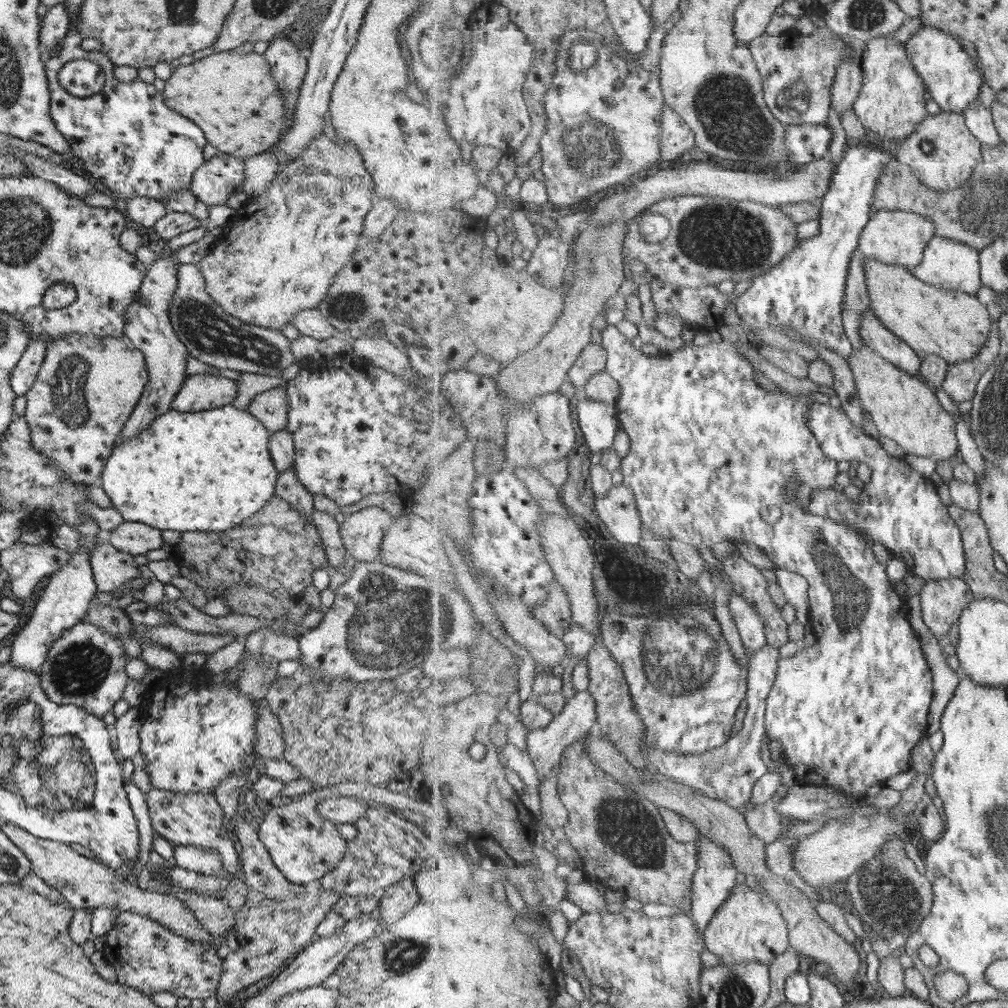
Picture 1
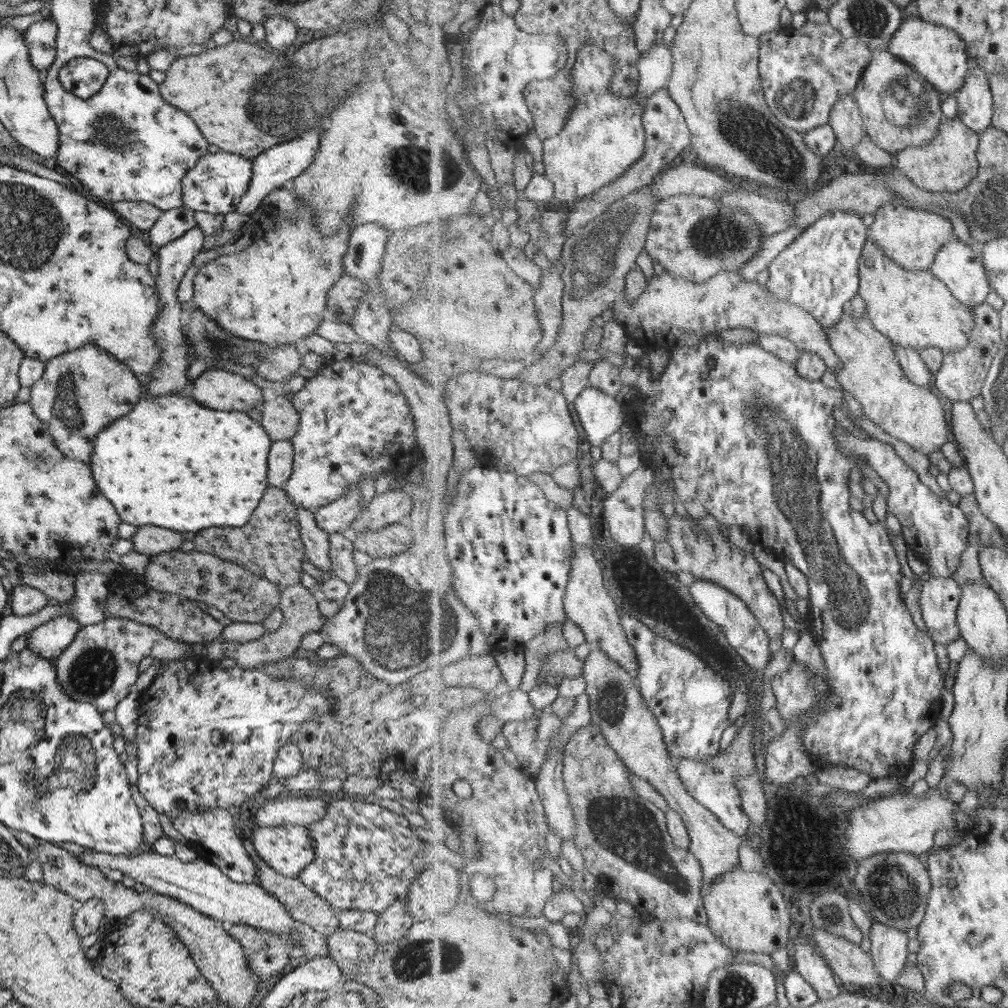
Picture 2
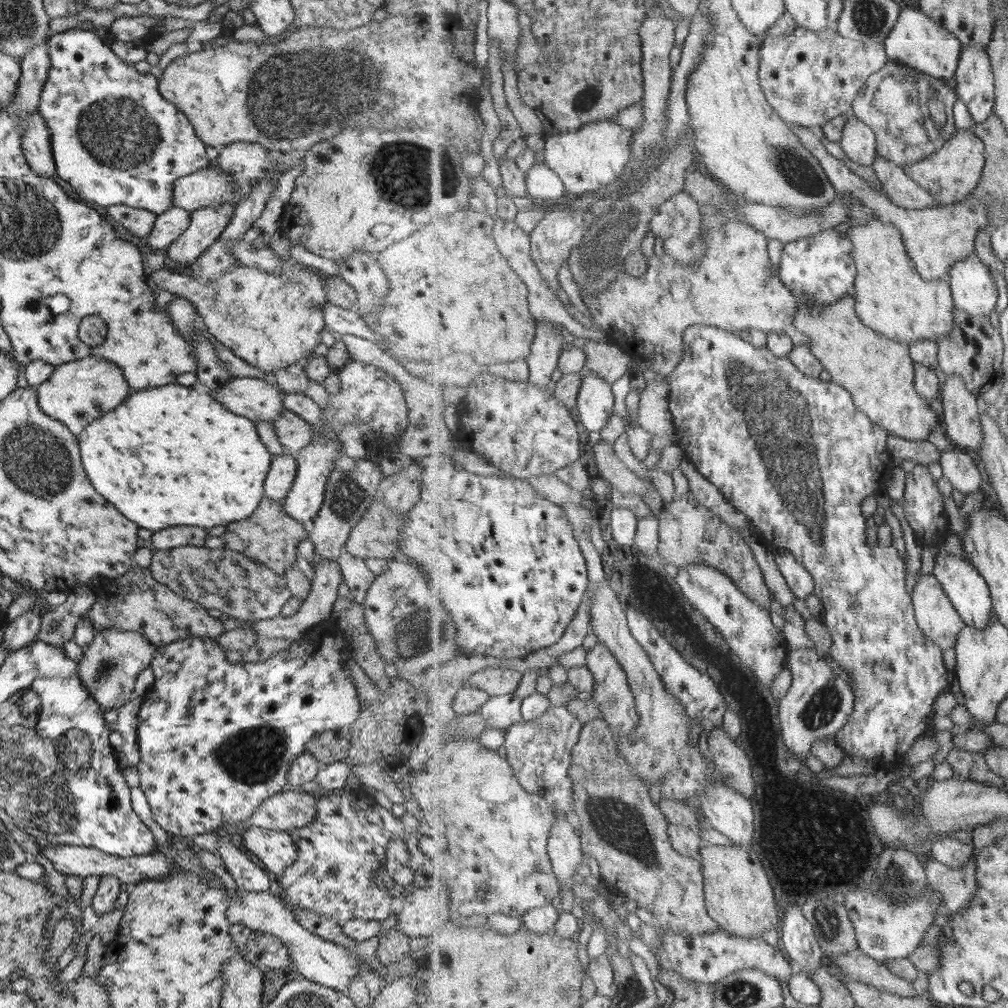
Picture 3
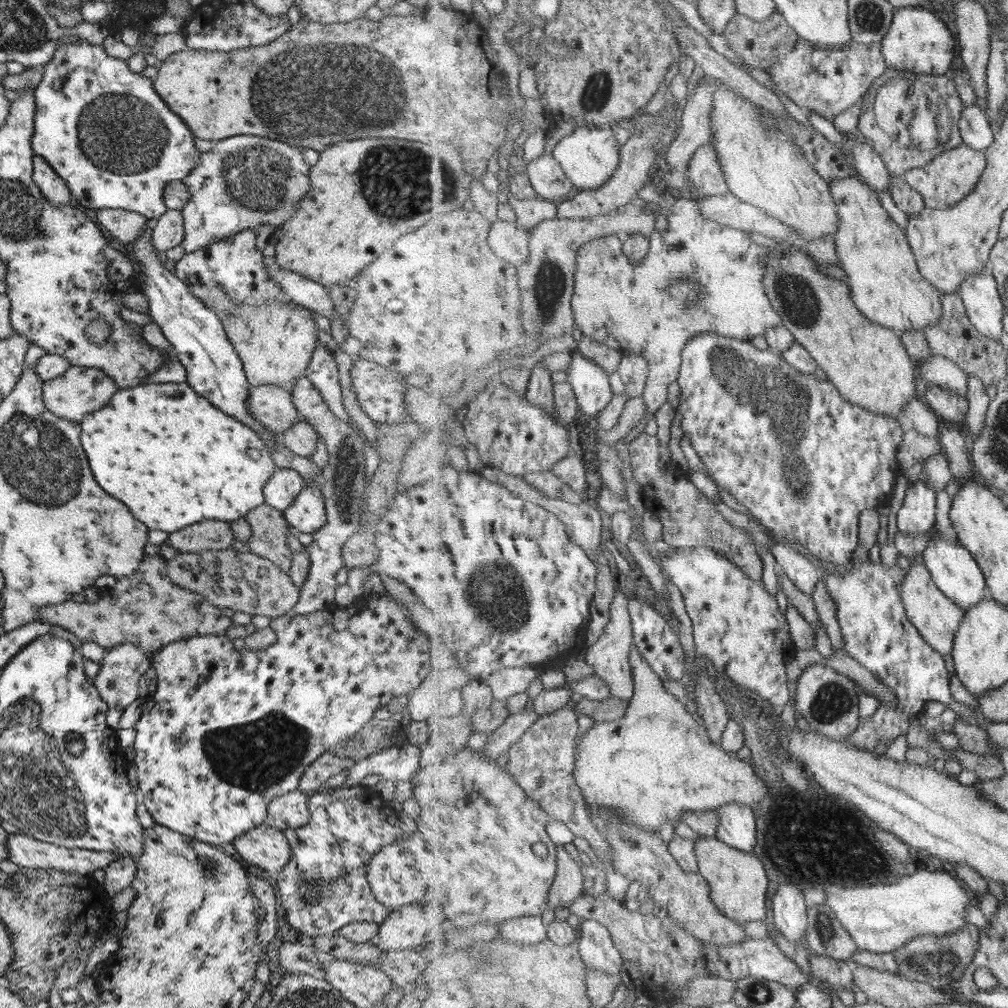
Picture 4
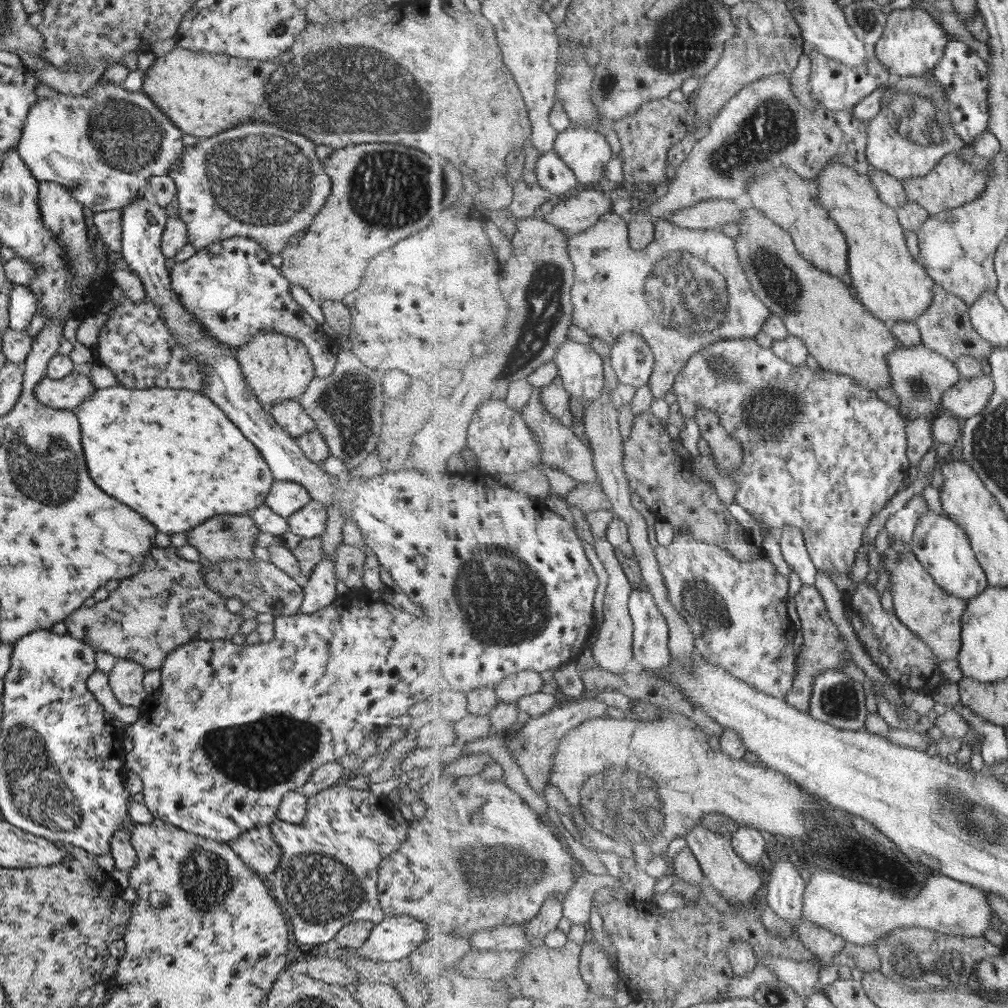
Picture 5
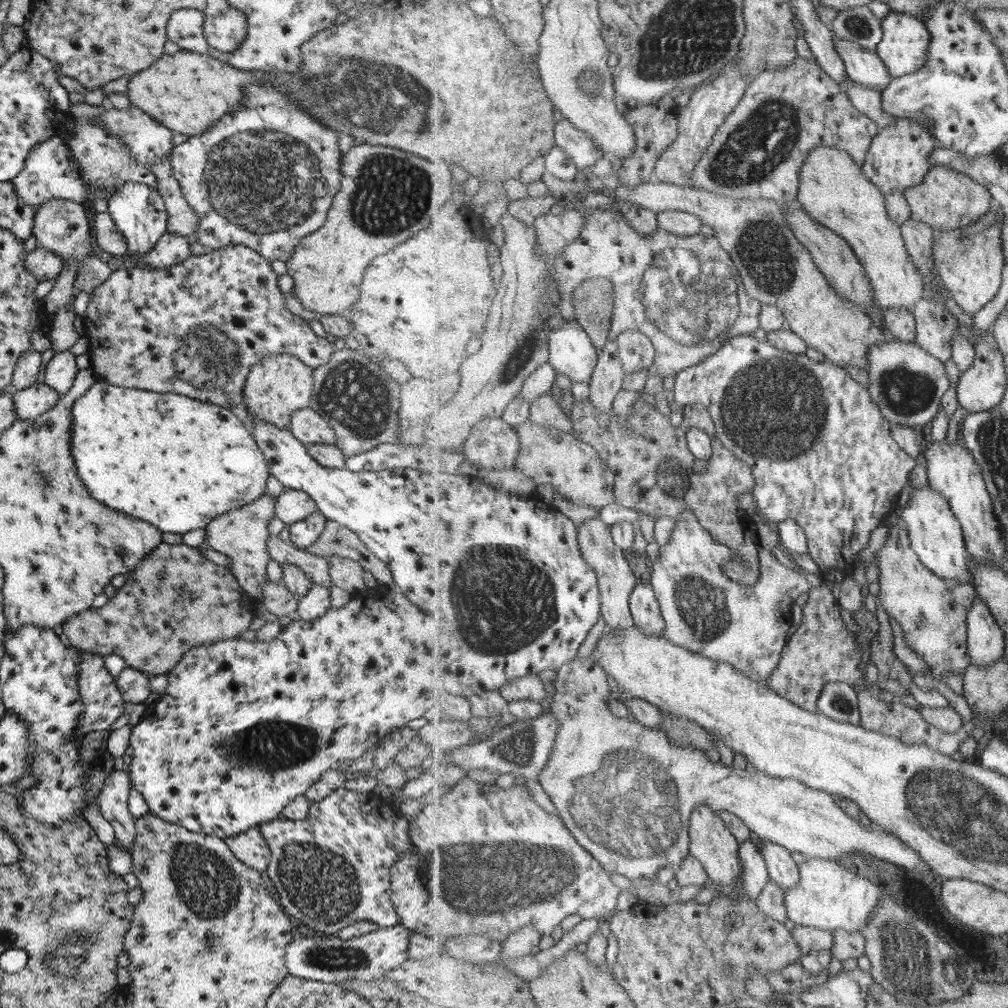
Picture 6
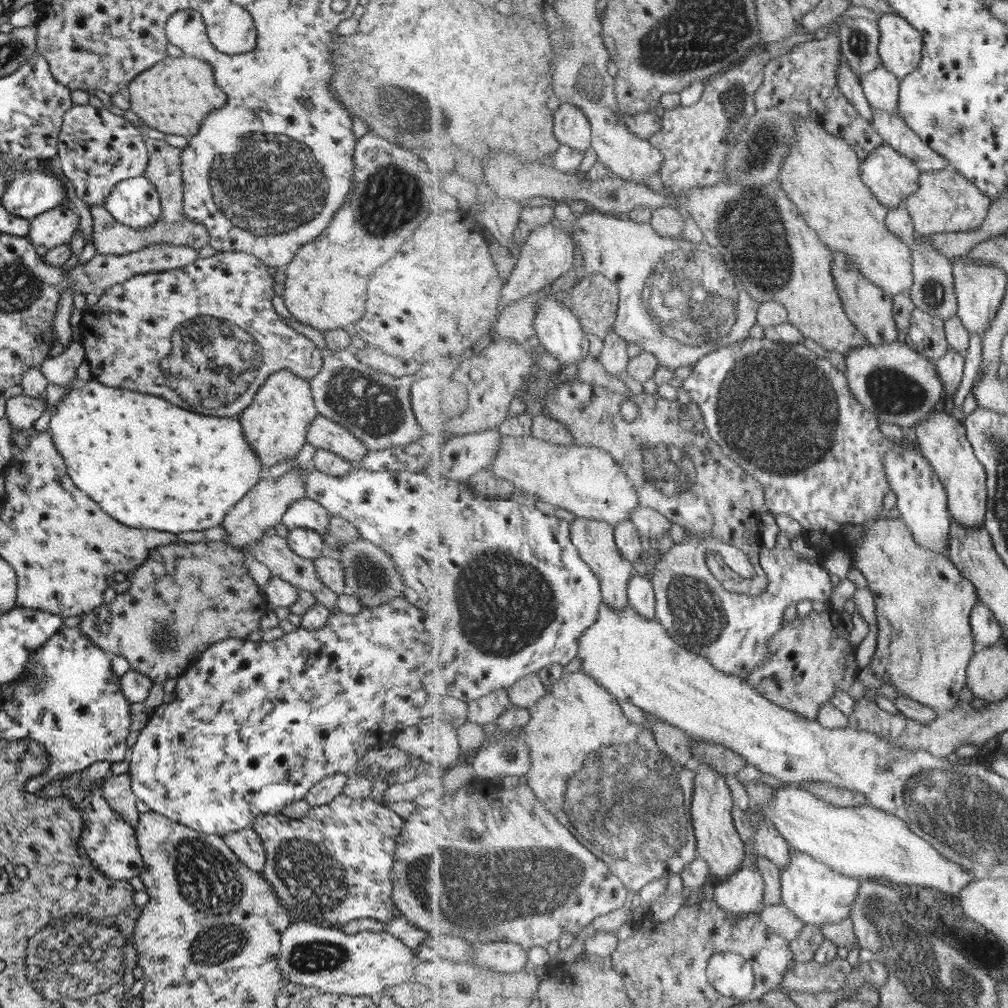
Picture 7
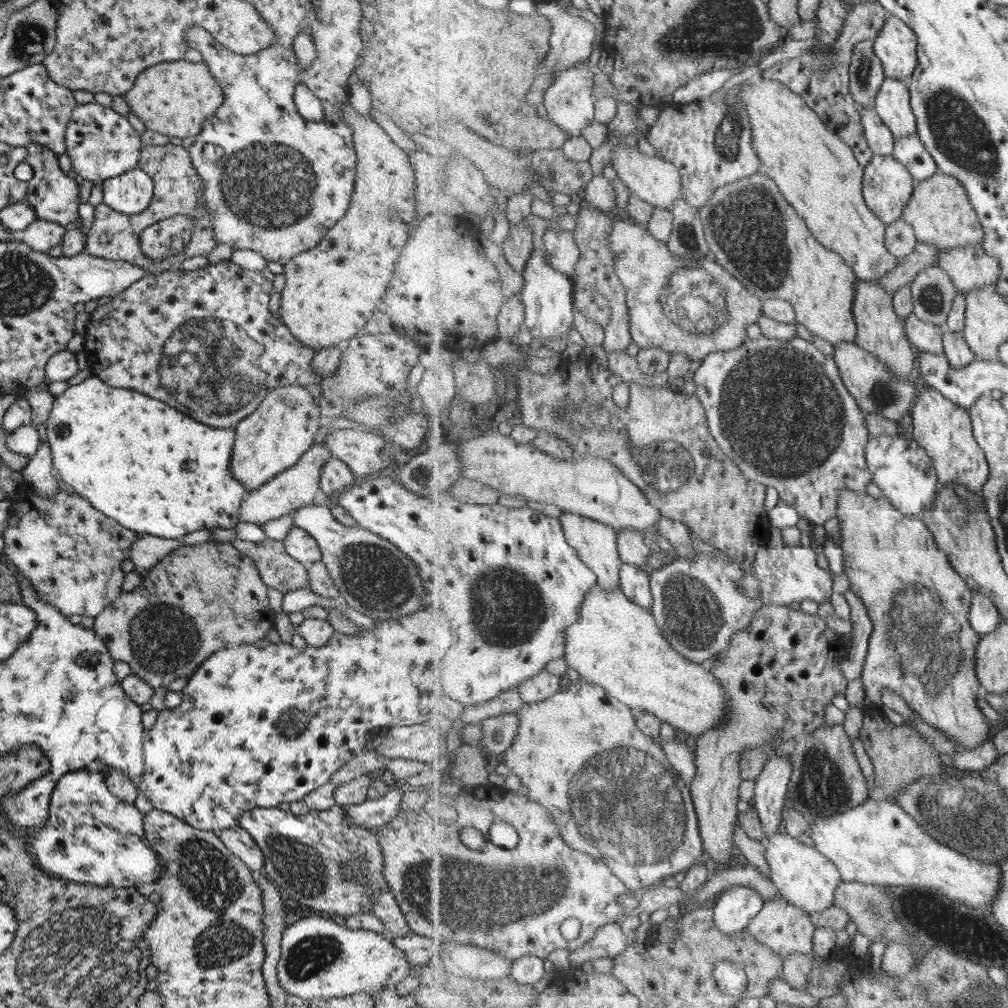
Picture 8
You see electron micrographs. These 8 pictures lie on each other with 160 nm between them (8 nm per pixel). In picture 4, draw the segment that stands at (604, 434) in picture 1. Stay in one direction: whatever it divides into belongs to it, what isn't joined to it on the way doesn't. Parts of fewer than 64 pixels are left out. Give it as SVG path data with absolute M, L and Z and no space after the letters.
M574 356L566 370L580 410L589 418L598 416L613 400L609 384L609 367L595 362L594 358Z

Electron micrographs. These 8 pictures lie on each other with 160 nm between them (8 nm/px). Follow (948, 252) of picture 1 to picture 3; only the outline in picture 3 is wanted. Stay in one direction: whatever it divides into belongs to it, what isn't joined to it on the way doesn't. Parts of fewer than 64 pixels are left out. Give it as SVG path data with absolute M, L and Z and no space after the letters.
M977 256L955 262L948 282L957 309L981 318L995 310L1000 297L999 290L993 282L991 271Z

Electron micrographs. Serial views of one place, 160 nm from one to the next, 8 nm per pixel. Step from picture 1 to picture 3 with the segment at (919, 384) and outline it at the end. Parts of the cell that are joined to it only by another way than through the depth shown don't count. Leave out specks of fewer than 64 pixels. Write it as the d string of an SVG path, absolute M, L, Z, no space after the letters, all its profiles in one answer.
M854 294L847 295L833 305L810 306L809 303L800 302L798 313L795 314L795 326L811 338L810 348L813 355L823 363L824 368L830 373L831 380L850 391L859 410L892 435L918 441L928 440L934 432L934 426L940 421L940 410L938 405L929 404L916 390L916 368L911 358L910 346L868 327L862 318L859 318Z

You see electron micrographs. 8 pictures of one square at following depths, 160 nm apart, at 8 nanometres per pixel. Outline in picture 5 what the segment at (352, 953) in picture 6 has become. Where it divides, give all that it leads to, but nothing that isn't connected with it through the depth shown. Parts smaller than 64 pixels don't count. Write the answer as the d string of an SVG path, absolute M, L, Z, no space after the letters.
M407 915L388 918L372 926L361 946L352 948L360 958L387 963L400 961L416 950L424 938L432 933L426 926Z

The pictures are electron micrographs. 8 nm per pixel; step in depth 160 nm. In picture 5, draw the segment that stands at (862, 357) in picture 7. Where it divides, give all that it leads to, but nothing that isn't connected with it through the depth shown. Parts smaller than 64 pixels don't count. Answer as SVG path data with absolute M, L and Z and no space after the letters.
M924 344L911 346L911 348L900 346L897 352L891 354L889 363L892 376L892 389L899 397L900 404L902 404L908 412L916 410L921 417L932 418L936 416L941 411L942 393L947 392L947 390L959 384L962 380L962 374L958 370L955 362L926 348Z

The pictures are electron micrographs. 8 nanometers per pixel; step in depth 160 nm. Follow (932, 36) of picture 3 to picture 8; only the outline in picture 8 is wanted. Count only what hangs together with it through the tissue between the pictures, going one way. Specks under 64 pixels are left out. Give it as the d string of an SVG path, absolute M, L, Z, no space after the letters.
M889 15L879 36L874 39L874 51L882 59L886 78L907 81L919 64L918 35L903 19L894 15Z

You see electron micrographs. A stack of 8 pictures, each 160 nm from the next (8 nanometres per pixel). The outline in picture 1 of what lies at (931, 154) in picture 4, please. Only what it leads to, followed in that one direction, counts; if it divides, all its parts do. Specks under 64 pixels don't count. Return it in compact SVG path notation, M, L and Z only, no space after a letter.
M892 34L872 38L862 44L865 68L864 83L853 110L867 129L885 140L906 139L928 117L927 87L914 63L907 54L906 43L899 42Z

